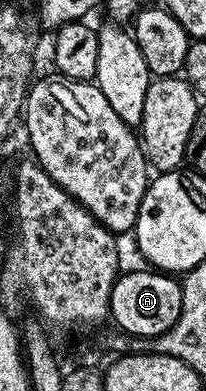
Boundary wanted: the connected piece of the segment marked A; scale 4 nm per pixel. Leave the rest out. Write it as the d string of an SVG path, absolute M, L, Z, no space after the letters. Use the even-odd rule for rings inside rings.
M154 269L131 270L120 273L111 293L110 321L116 322L118 329L135 338L160 338L166 330L173 328L181 316L181 300L184 287L179 286L178 277Z

